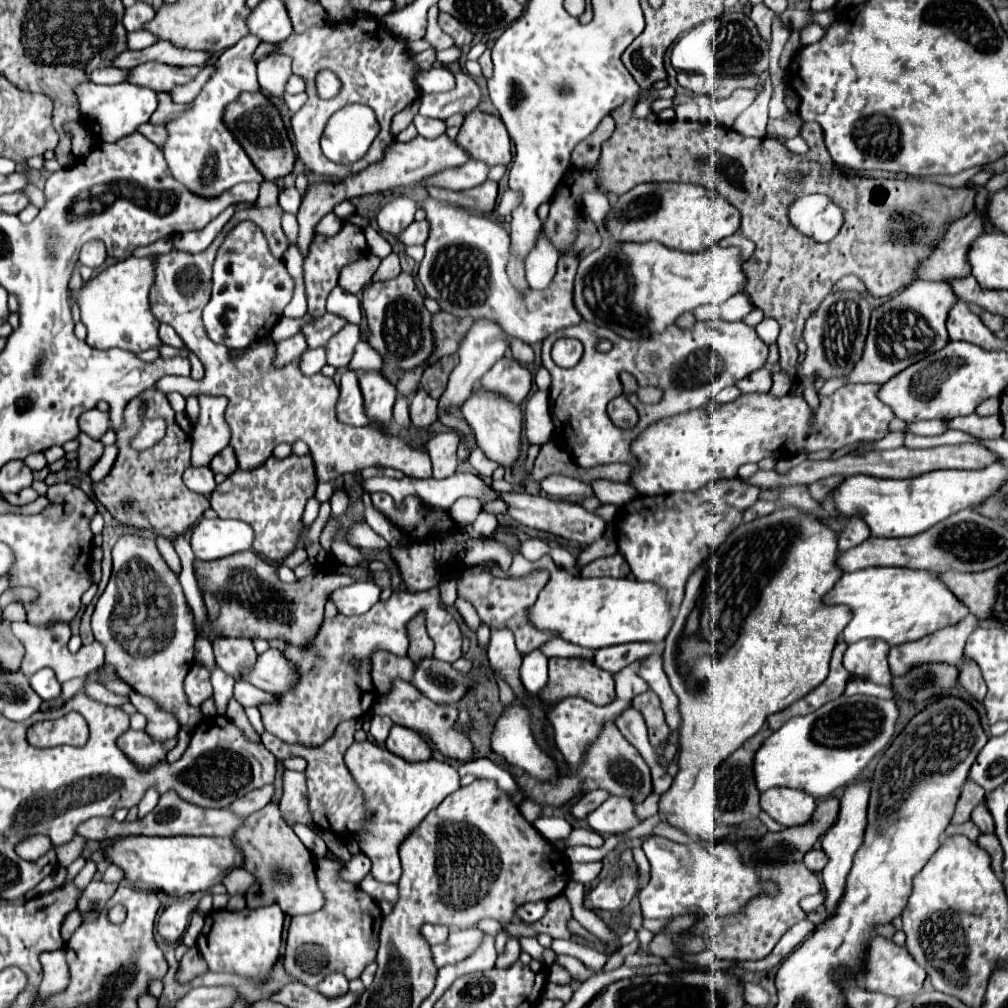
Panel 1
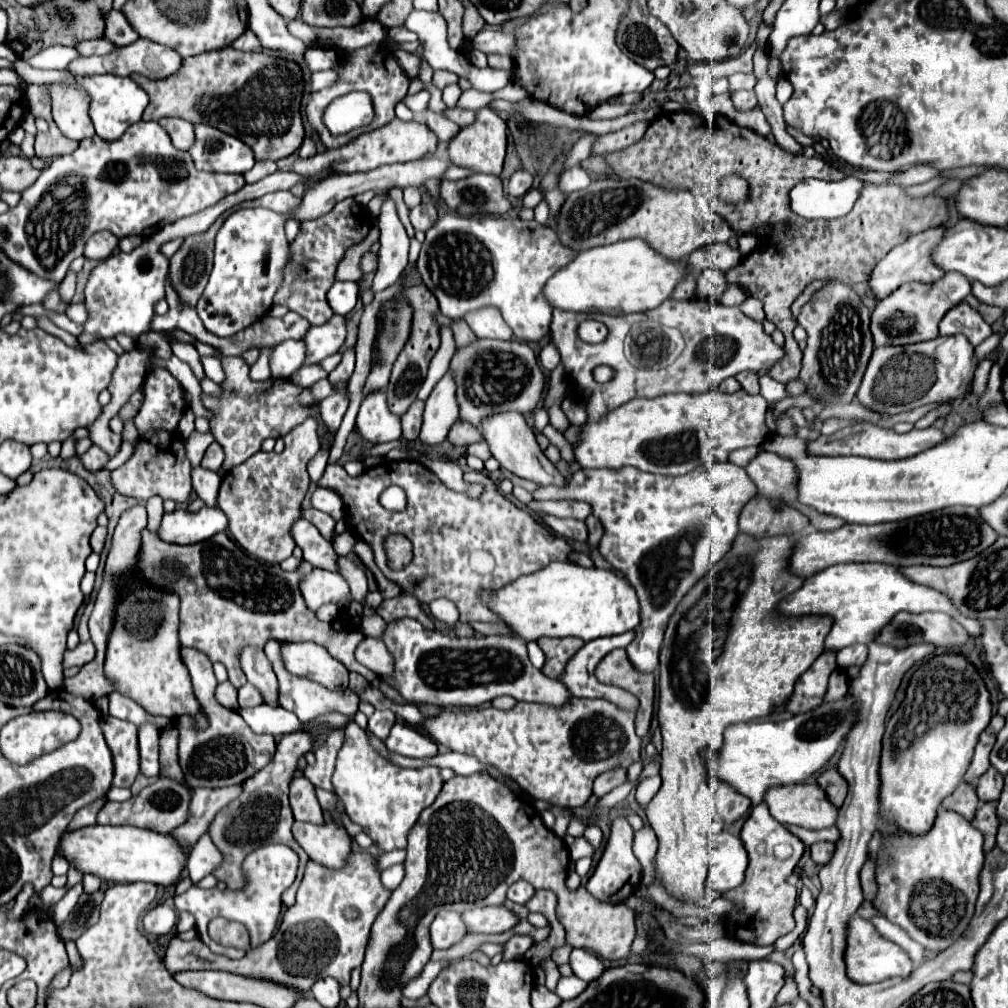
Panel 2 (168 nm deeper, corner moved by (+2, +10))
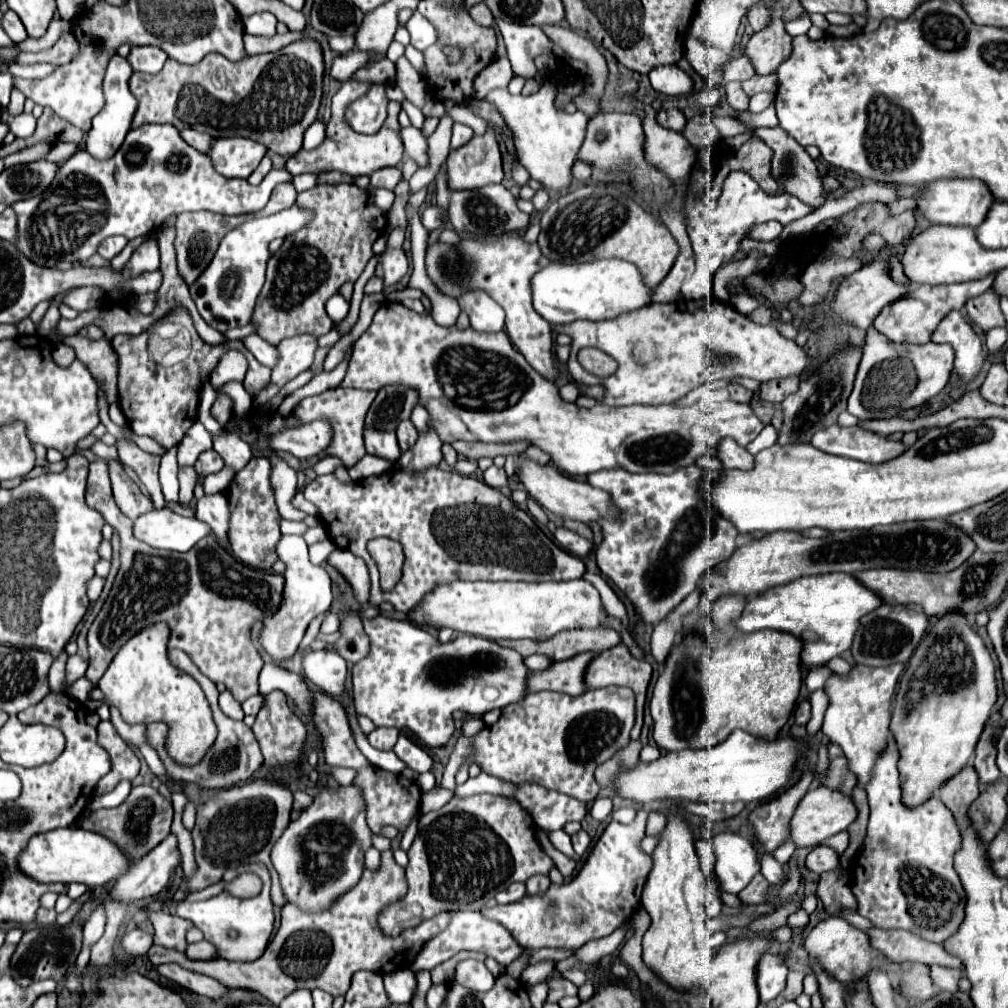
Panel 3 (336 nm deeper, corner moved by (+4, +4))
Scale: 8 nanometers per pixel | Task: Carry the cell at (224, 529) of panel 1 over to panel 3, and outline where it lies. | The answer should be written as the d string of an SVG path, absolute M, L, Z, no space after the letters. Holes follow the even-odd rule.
M163 507L163 509L153 509L149 513L139 515L133 521L133 535L139 541L145 541L147 545L155 547L155 549L169 549L169 551L189 551L201 537L209 535L209 527L195 519L195 517L181 517L177 513L173 513L171 509Z

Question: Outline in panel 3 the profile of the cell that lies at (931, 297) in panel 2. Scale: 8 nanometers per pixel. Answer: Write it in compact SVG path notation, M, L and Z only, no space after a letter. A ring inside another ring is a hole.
M991 273L983 279L977 281L967 281L961 285L919 285L915 287L909 295L893 301L893 305L885 305L885 309L881 309L881 313L877 315L873 327L877 331L881 331L885 337L889 337L889 341L893 343L927 343L933 329L939 325L939 321L953 309L963 309L967 299L977 297L981 293L985 293L995 279L997 273Z

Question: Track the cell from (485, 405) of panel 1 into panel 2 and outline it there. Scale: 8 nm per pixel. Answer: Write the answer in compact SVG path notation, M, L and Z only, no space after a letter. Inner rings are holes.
M509 411L509 413L495 413L495 415L485 417L481 421L481 435L487 441L491 455L501 463L503 469L511 471L513 475L535 481L543 487L545 485L565 485L565 479L561 477L561 473L555 469L553 463L549 463L549 459L539 449L535 441L535 433L531 431L527 419L521 413Z

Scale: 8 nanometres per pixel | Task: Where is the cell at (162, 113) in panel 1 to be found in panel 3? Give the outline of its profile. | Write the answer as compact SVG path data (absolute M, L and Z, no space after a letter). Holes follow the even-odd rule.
M295 41L281 51L253 55L243 61L229 61L209 53L197 65L183 65L167 59L157 75L133 73L129 91L137 99L131 129L145 123L169 123L181 129L195 129L211 137L249 137L261 141L279 155L297 153L303 133L317 117L323 95L323 49L317 41Z

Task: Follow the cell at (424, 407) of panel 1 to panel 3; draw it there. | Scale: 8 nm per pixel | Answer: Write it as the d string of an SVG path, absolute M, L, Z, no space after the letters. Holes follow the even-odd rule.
M403 421L403 423L397 427L397 439L399 439L399 447L401 447L403 451L411 449L411 447L415 445L417 437L419 437L419 435L417 435L417 429L413 427L411 421Z

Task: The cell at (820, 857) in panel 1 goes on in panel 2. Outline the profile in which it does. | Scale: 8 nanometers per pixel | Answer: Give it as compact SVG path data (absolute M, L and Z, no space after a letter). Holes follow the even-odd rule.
M819 841L819 843L813 843L811 845L811 859L817 863L817 865L825 865L831 855L835 851L835 845L833 843L827 843L827 841Z

